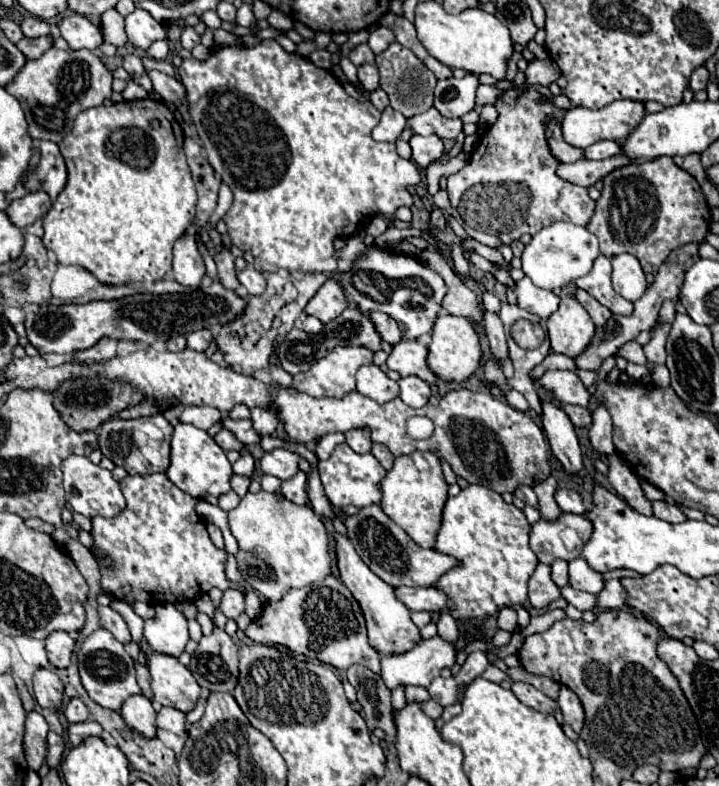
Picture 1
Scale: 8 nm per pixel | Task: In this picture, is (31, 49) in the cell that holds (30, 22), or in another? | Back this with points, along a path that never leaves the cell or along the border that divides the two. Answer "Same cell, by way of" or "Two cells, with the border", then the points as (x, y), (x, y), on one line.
Two cells, with the border (24, 38), (36, 39), (37, 37), (50, 36)

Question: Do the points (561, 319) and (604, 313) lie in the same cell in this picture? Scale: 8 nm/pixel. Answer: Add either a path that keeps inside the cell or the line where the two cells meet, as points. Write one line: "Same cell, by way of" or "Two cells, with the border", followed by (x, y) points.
Two cells, with the border (578, 288), (574, 292), (574, 296), (587, 310), (596, 327)

